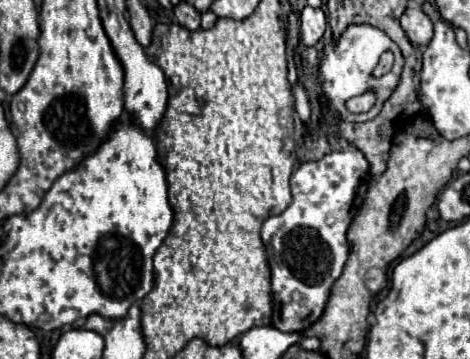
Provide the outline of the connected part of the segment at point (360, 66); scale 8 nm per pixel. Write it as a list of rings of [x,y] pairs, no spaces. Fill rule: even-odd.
[[[350,26],[346,32],[340,36],[338,42],[330,42],[324,46],[324,56],[320,60],[320,80],[322,80],[322,90],[330,98],[334,110],[346,120],[346,122],[366,122],[370,120],[368,116],[376,116],[382,110],[382,104],[388,100],[388,96],[394,92],[394,88],[400,82],[401,73],[404,66],[404,58],[400,48],[378,28],[374,26]],[[390,50],[394,54],[395,60],[392,69],[382,78],[374,78],[373,70],[378,64],[379,56],[382,52]],[[366,90],[376,92],[376,104],[372,106],[370,112],[366,114],[352,114],[346,108],[346,100],[352,96],[358,96]]]

